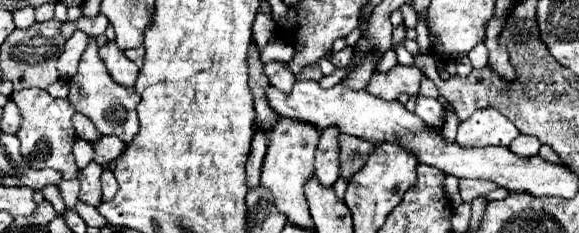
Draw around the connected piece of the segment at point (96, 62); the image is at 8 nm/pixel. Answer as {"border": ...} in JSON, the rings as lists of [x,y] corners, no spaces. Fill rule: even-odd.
{"border":[[[90,38],[88,48],[86,48],[86,52],[80,58],[78,74],[68,84],[70,84],[68,100],[72,102],[76,112],[88,116],[102,136],[116,136],[116,138],[120,138],[128,146],[130,140],[138,134],[136,106],[138,106],[140,96],[134,92],[134,88],[118,86],[110,78],[110,74],[106,72],[106,66],[102,64],[102,60],[98,56],[98,44],[96,44],[94,38]]]}

